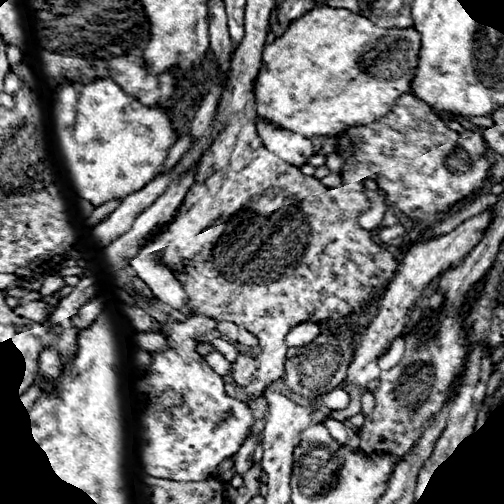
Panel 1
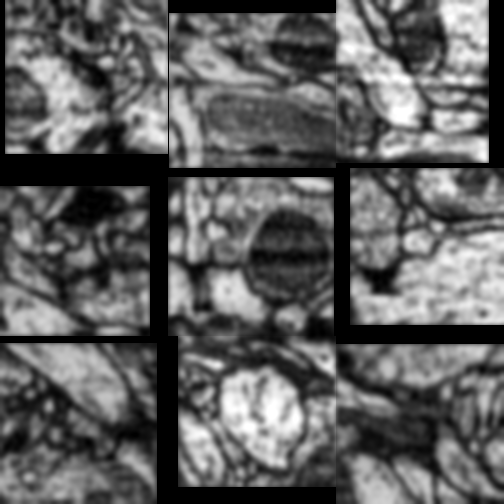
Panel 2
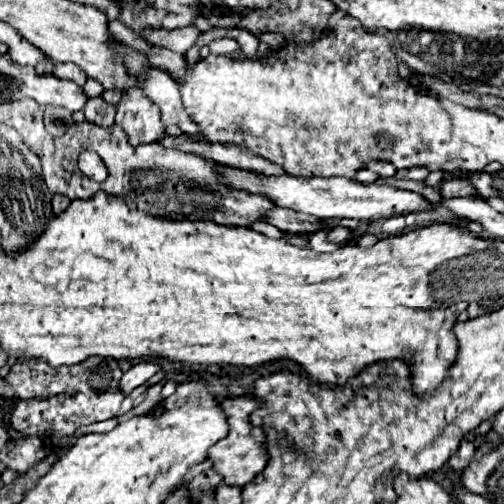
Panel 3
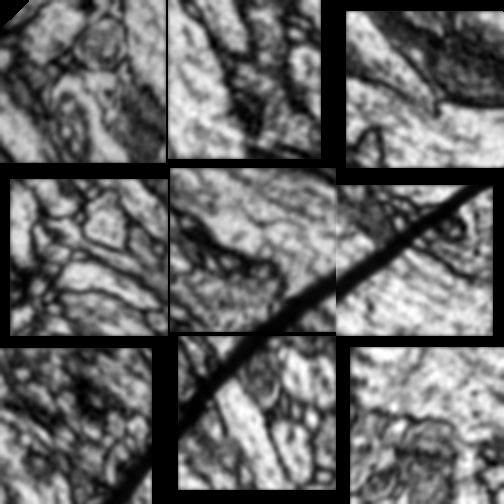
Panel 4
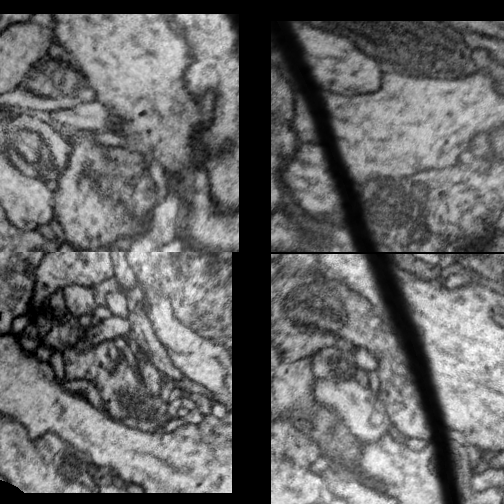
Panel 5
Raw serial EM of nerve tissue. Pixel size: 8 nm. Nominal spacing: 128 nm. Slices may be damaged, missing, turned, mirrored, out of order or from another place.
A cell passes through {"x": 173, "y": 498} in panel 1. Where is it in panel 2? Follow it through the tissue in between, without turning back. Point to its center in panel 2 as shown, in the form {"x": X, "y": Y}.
{"x": 29, "y": 92}

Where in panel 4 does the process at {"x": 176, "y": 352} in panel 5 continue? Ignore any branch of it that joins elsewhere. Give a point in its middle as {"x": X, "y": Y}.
{"x": 248, "y": 431}

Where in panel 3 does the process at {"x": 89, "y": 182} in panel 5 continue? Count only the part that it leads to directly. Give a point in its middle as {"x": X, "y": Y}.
{"x": 456, "y": 187}

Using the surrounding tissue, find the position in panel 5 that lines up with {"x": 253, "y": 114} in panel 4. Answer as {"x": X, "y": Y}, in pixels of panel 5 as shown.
{"x": 280, "y": 131}

